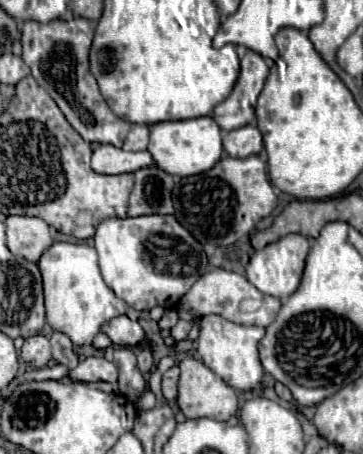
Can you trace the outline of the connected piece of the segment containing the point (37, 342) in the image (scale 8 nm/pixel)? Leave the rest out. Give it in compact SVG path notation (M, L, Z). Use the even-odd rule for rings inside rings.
M43 334L27 338L23 348L21 348L21 358L31 368L43 368L51 360L51 344L49 344L49 340Z

